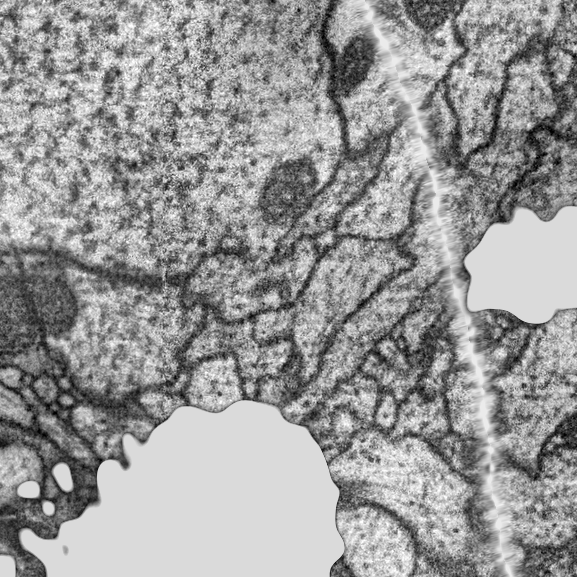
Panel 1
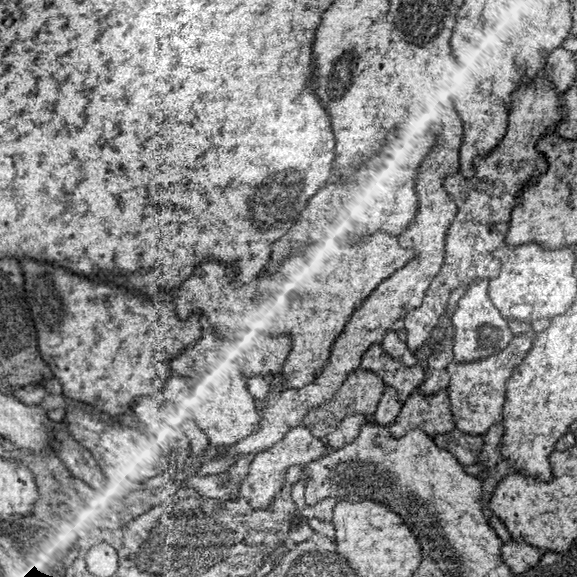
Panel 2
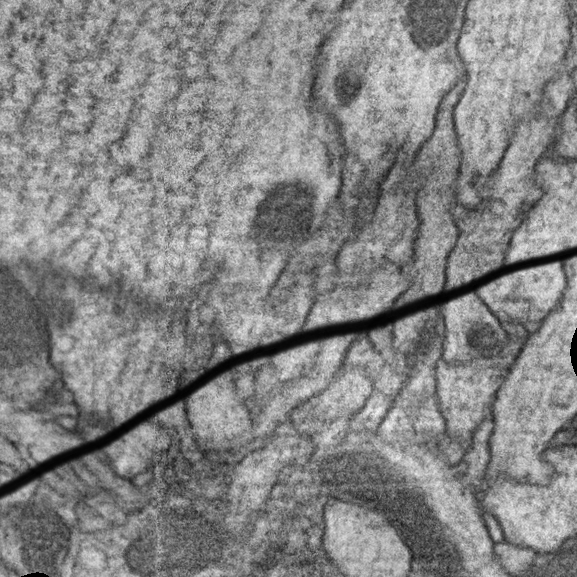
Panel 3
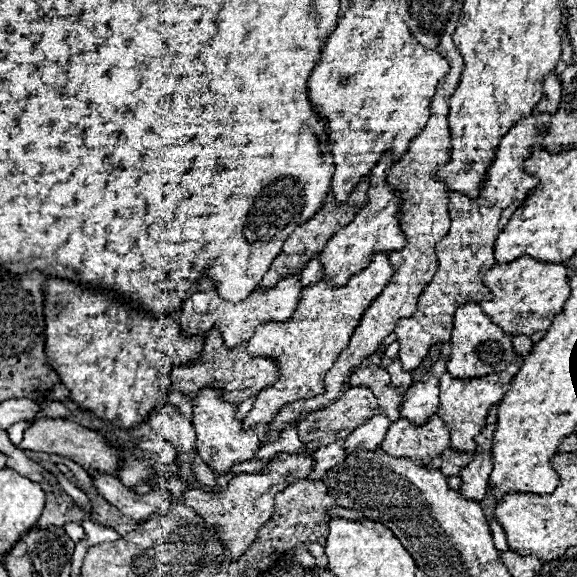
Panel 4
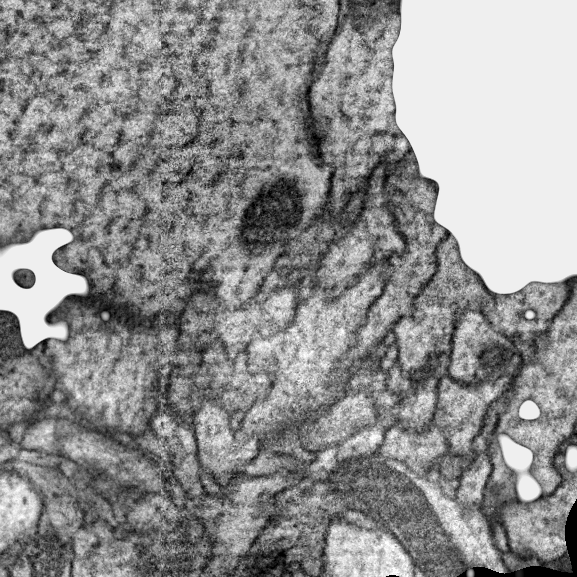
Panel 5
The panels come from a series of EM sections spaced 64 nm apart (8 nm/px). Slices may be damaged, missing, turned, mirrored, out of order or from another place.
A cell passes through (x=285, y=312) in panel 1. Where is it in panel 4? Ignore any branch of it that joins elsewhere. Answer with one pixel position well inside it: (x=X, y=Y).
(x=306, y=348)

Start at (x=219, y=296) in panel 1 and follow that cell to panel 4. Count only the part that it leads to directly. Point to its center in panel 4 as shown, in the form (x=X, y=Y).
(x=203, y=311)

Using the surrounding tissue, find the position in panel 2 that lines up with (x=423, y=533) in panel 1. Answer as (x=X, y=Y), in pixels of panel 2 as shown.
(x=427, y=521)

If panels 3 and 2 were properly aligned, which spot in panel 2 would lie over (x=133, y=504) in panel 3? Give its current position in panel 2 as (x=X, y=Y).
(x=143, y=508)

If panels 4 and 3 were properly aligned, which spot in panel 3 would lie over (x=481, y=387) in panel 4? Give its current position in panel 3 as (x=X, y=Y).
(x=477, y=379)

